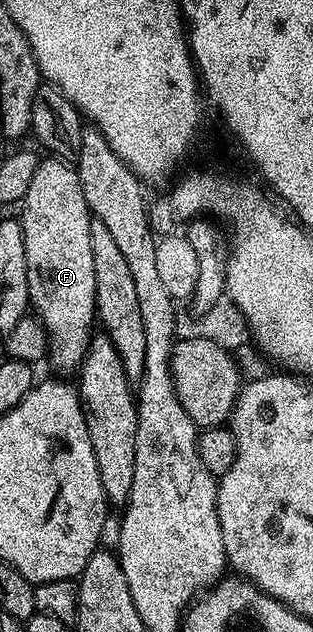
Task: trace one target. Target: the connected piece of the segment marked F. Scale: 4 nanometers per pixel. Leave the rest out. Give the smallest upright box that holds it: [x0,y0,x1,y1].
[21,157,96,372]

